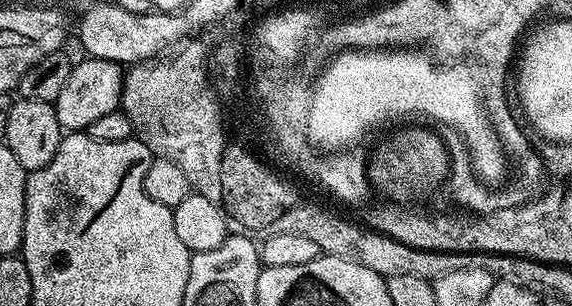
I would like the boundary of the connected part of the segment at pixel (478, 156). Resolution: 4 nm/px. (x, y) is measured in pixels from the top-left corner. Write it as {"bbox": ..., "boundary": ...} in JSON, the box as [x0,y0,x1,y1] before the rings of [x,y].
{"bbox":[309,49,502,179],"boundary":[[[349,49],[339,51],[333,56],[317,72],[316,78],[313,80],[312,94],[309,96],[310,108],[310,136],[316,141],[316,145],[323,152],[335,153],[341,152],[343,149],[349,148],[349,143],[354,143],[369,127],[374,127],[377,123],[386,123],[389,119],[398,119],[401,115],[406,115],[411,111],[414,115],[427,115],[430,119],[435,119],[438,123],[443,123],[446,127],[451,127],[454,131],[459,131],[462,134],[461,141],[470,155],[471,164],[478,175],[490,175],[494,179],[498,179],[498,175],[502,175],[502,155],[498,155],[498,143],[494,143],[494,135],[490,135],[490,127],[486,127],[486,118],[483,116],[483,106],[481,104],[482,95],[478,91],[478,83],[474,80],[474,75],[465,67],[465,62],[454,61],[451,67],[441,67],[438,63],[430,63],[430,59],[425,55],[425,50],[422,49]]]}

